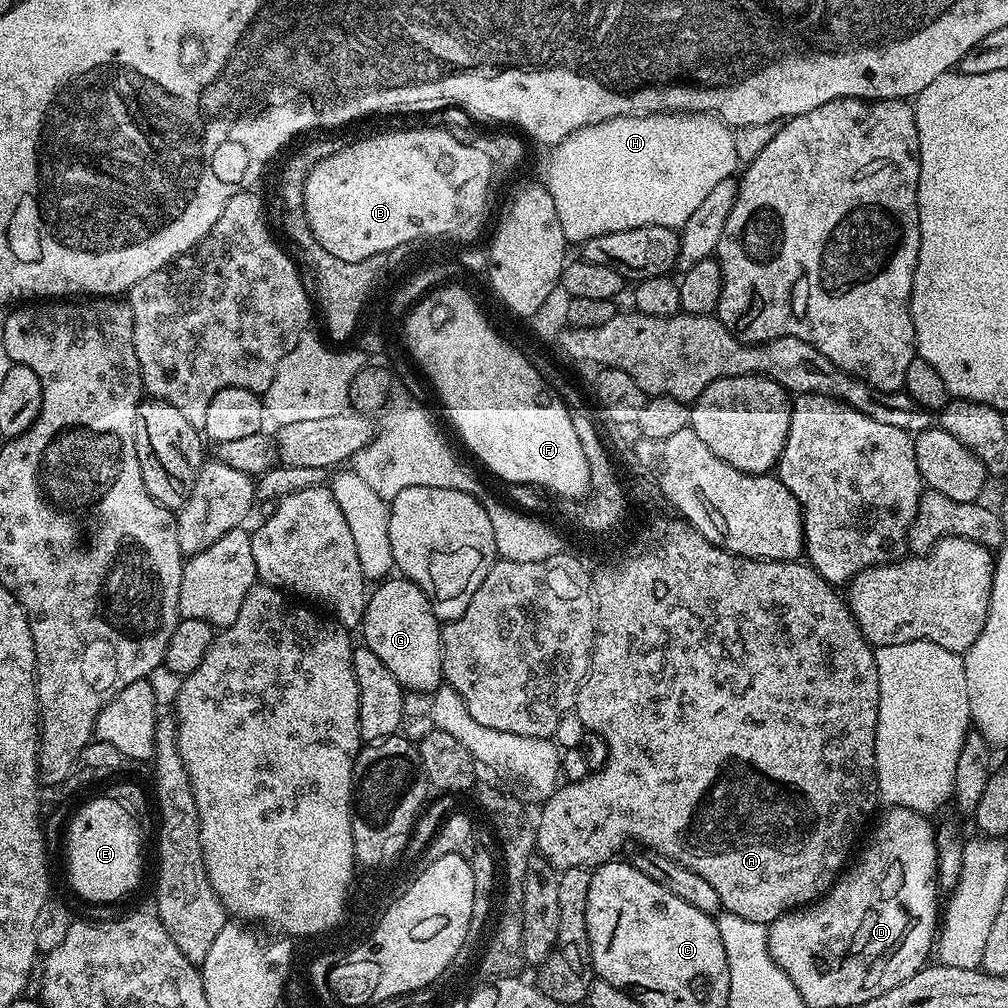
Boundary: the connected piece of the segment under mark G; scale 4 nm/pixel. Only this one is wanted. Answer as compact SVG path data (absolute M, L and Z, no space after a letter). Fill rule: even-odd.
M385 579L376 589L371 589L368 603L364 605L362 633L363 647L374 650L386 670L398 678L409 692L433 693L444 680L442 666L441 621L436 619L431 602L412 580ZM385 583L385 584L384 584Z

